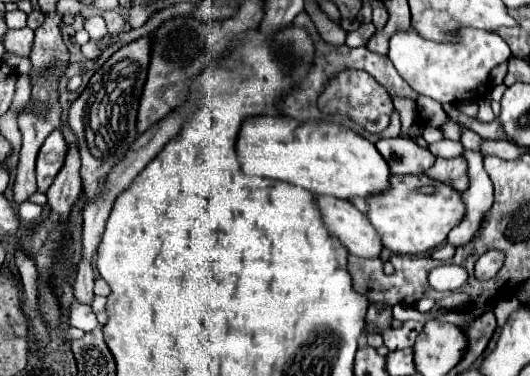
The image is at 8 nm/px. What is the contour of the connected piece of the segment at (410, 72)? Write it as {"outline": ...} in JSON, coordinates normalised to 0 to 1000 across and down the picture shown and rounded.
{"outline":[[[781,77],[747,82],[732,114],[732,157],[743,168],[755,205],[792,253],[815,258],[826,274],[887,269],[917,247],[925,189],[958,162],[966,146],[962,125],[936,88],[909,77],[868,77],[864,114],[823,114],[804,109]]]}

